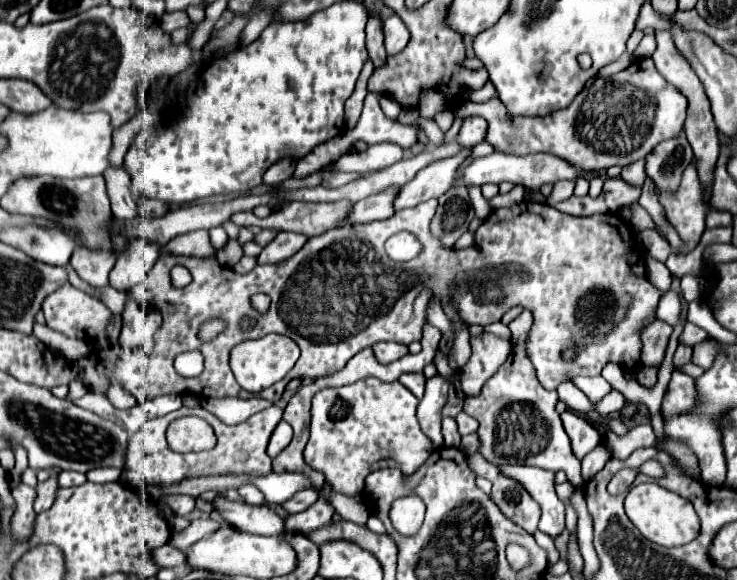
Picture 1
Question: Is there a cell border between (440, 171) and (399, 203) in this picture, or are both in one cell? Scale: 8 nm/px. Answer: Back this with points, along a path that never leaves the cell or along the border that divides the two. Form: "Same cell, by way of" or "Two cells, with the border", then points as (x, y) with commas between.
Same cell, by way of (419, 184)

